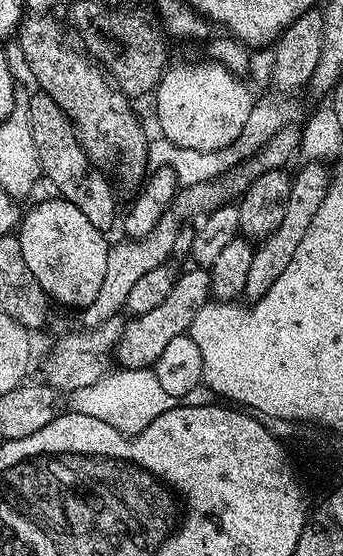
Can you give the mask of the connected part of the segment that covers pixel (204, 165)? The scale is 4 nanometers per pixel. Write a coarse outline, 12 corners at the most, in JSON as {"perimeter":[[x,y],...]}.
{"perimeter":[[287,93],[254,100],[253,117],[223,148],[148,142],[150,170],[173,169],[182,186],[219,178],[251,159],[299,103]]}

